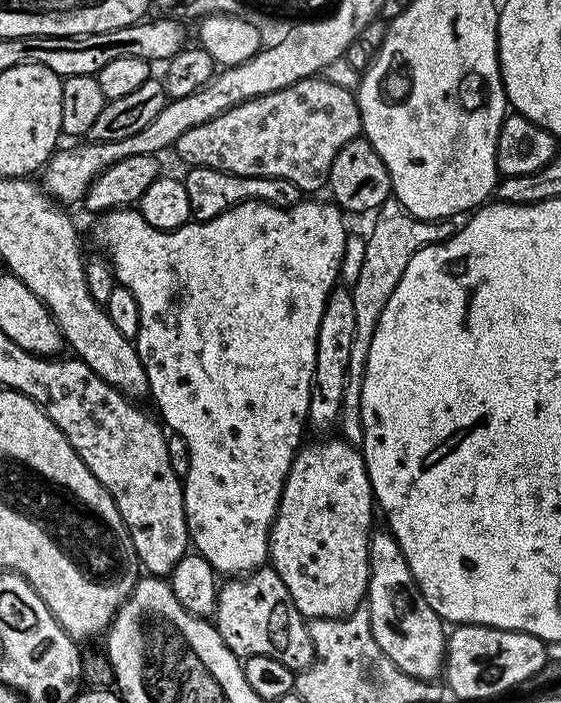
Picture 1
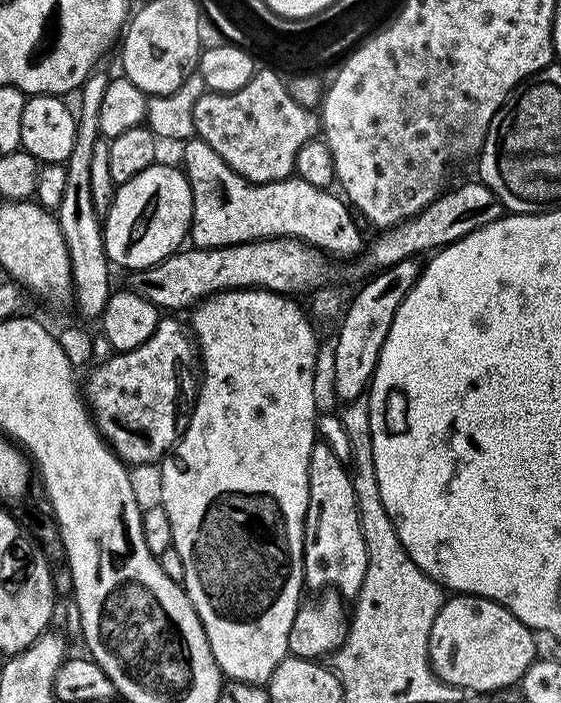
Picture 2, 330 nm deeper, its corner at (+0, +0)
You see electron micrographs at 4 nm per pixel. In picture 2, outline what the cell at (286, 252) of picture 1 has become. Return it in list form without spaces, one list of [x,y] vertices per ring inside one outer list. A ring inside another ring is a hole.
[[[233,290],[230,292],[218,292],[215,296],[208,297],[207,300],[201,300],[191,309],[192,324],[190,320],[190,331],[195,339],[198,349],[198,360],[202,365],[202,379],[198,384],[196,394],[196,403],[192,406],[192,411],[186,420],[186,427],[179,433],[178,439],[174,445],[174,451],[165,456],[160,468],[160,498],[159,503],[164,506],[166,514],[170,518],[170,529],[173,531],[172,547],[178,550],[178,558],[182,558],[182,570],[184,571],[183,585],[184,591],[188,593],[190,602],[194,606],[194,610],[198,614],[198,618],[202,622],[202,626],[206,630],[206,638],[210,642],[210,650],[214,650],[214,662],[218,662],[221,673],[228,680],[237,680],[238,682],[250,682],[251,684],[267,685],[268,679],[274,674],[274,670],[278,666],[278,662],[282,662],[285,656],[289,655],[287,642],[289,641],[290,626],[294,623],[295,614],[302,605],[300,591],[305,591],[304,582],[304,519],[306,518],[306,510],[308,509],[308,467],[310,466],[310,456],[312,447],[318,442],[317,433],[317,417],[316,410],[316,355],[319,354],[320,348],[316,345],[316,332],[312,329],[313,321],[310,319],[309,313],[304,312],[295,304],[293,297],[288,294],[279,292],[265,292],[263,290]]]

